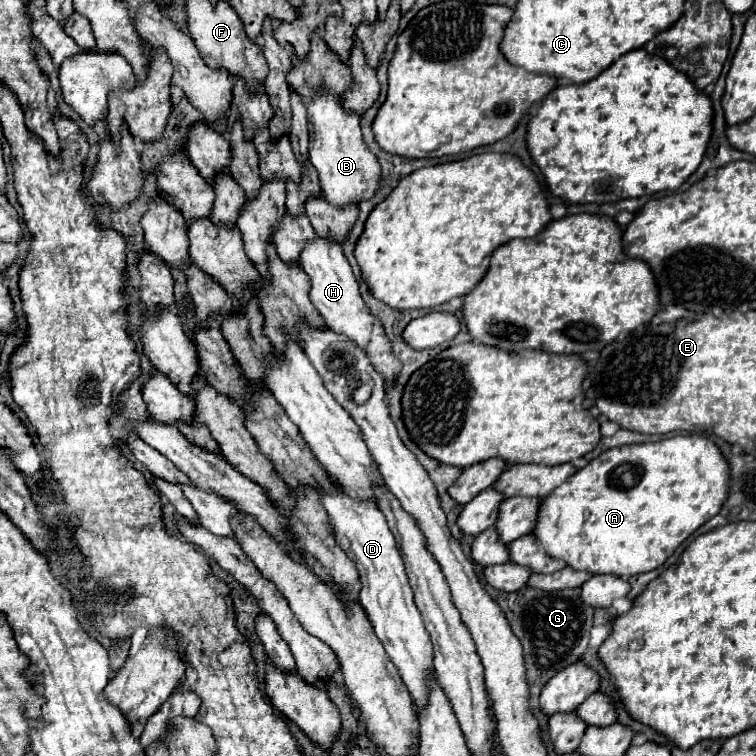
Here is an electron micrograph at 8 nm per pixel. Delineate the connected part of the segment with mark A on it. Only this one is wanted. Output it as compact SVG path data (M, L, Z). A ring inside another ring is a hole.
M698 434L610 448L540 500L532 536L548 556L564 560L566 566L576 570L622 578L650 572L664 564L694 530L720 512L728 496L728 478L728 464L718 446Z

